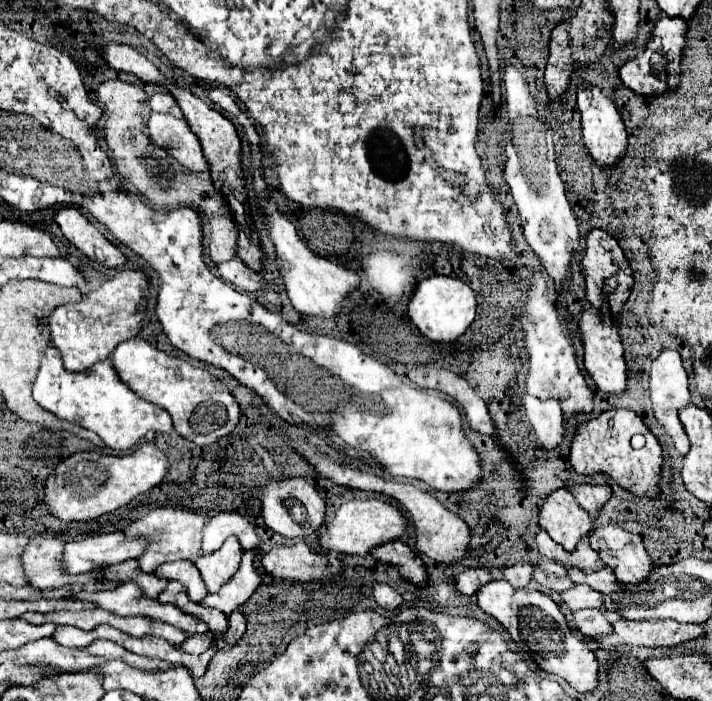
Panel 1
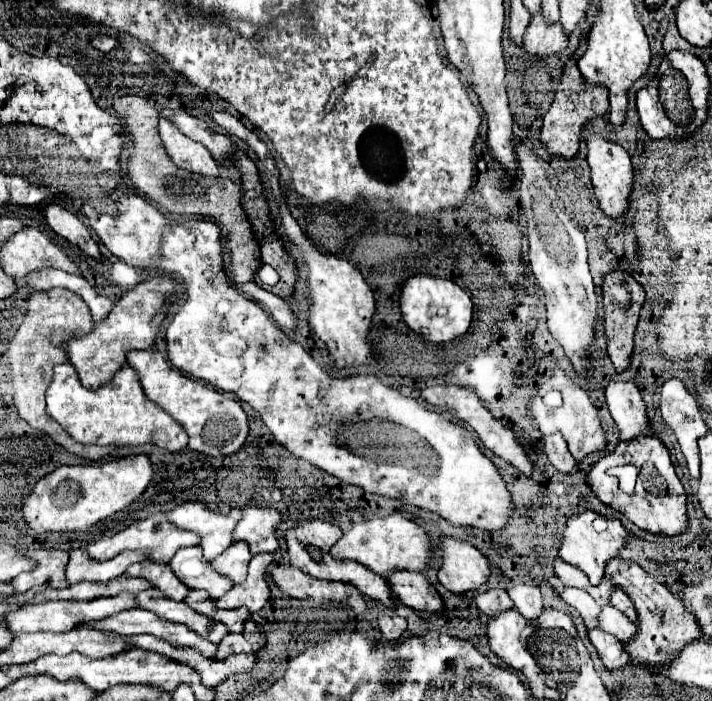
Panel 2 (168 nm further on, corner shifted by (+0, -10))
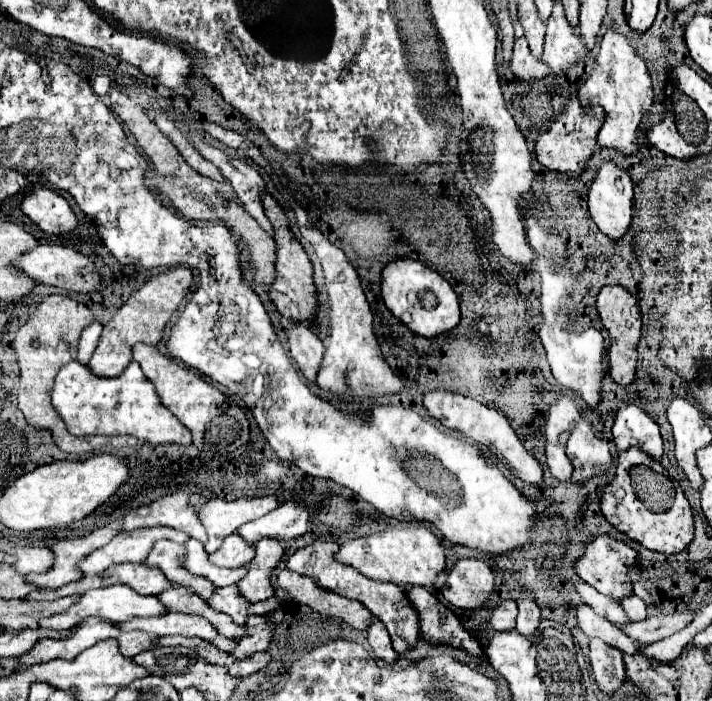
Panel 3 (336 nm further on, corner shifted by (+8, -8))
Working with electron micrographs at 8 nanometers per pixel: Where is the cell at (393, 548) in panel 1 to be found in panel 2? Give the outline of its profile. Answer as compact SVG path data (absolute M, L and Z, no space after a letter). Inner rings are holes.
M396 569L388 575L388 585L394 595L408 607L422 611L442 611L442 597L424 577L424 573Z

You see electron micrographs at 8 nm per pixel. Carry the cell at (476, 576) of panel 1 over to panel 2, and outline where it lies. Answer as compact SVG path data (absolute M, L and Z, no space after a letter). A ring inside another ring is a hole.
M488 589L484 593L478 593L474 597L474 603L478 605L480 611L484 611L486 615L494 615L494 611L502 611L502 609L510 609L514 607L514 603L510 601L510 597L506 595L504 589Z

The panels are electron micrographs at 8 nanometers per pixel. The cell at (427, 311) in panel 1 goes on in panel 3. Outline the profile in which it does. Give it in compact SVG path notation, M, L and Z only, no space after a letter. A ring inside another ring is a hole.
M396 259L392 263L388 263L382 269L382 279L380 279L380 287L382 287L382 299L386 303L386 307L392 311L394 317L398 317L410 331L422 335L422 337L436 337L444 331L450 331L458 325L460 321L460 305L458 305L458 295L454 293L452 285L438 275L434 269L430 269L426 263L422 261L414 261L414 259ZM422 289L430 289L434 291L434 295L438 297L438 307L426 311L420 305L418 293Z

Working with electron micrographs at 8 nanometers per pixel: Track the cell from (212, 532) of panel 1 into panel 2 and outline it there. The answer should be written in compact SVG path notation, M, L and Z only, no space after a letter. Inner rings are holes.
M244 507L242 519L234 529L232 541L248 543L252 555L274 553L278 549L278 539L274 537L278 521L280 521L280 513L276 509Z

